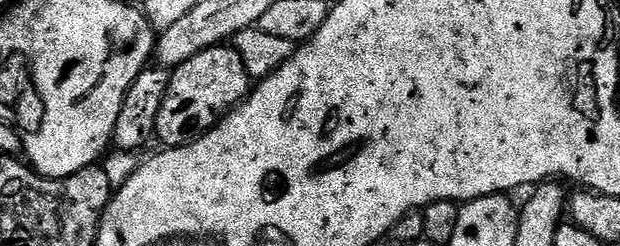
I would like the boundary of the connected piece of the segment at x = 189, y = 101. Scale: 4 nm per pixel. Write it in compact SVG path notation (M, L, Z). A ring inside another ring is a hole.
M234 46L210 47L197 57L189 57L171 71L169 89L165 101L161 101L161 113L157 113L155 134L164 148L186 147L188 143L219 124L227 112L238 107L252 90L253 80L247 76L245 65Z

